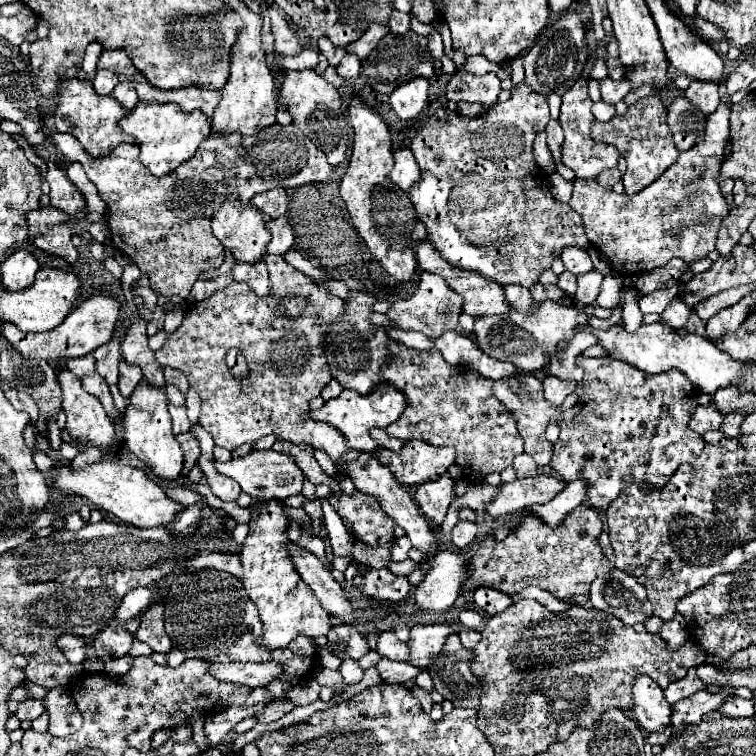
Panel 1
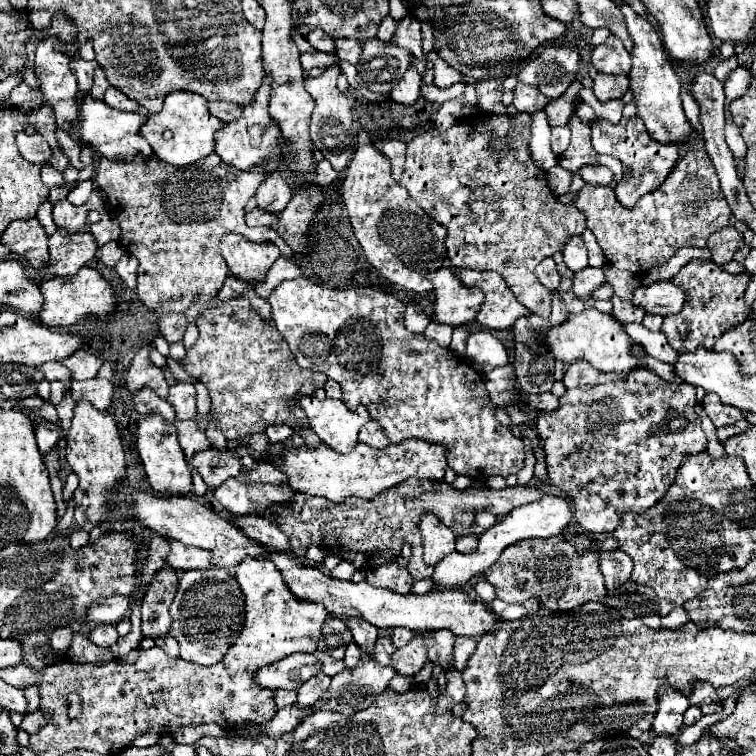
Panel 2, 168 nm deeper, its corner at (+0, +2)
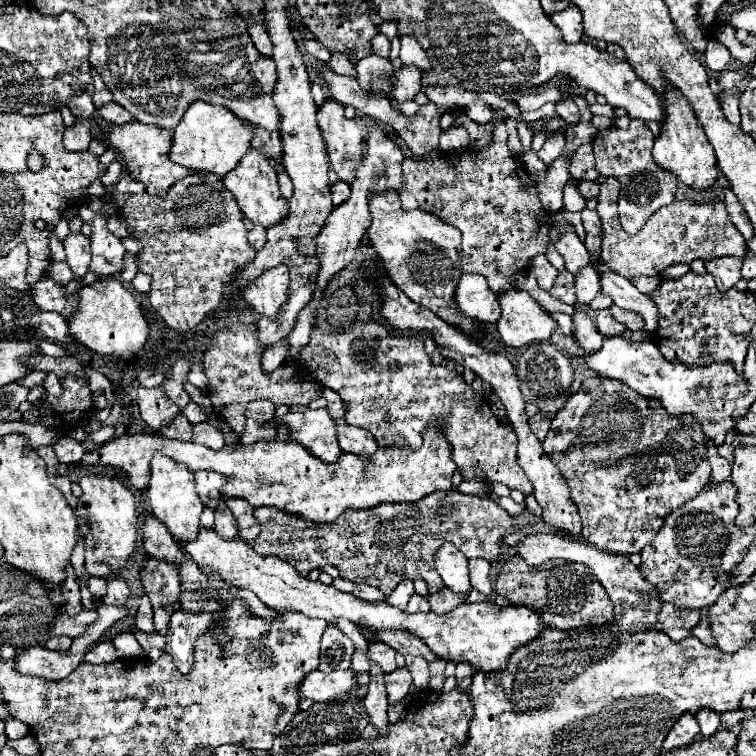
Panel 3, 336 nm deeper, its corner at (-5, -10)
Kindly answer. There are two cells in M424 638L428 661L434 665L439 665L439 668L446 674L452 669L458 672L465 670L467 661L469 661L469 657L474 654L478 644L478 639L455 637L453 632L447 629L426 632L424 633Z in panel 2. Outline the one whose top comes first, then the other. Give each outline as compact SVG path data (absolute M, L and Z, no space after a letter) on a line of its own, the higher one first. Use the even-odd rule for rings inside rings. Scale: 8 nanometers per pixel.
M447 629L426 632L424 638L428 661L439 665L443 673L447 674L452 670L451 657L456 639L453 632Z
M456 637L453 649L453 656L451 657L452 669L462 672L465 670L469 657L474 654L478 644L478 639Z

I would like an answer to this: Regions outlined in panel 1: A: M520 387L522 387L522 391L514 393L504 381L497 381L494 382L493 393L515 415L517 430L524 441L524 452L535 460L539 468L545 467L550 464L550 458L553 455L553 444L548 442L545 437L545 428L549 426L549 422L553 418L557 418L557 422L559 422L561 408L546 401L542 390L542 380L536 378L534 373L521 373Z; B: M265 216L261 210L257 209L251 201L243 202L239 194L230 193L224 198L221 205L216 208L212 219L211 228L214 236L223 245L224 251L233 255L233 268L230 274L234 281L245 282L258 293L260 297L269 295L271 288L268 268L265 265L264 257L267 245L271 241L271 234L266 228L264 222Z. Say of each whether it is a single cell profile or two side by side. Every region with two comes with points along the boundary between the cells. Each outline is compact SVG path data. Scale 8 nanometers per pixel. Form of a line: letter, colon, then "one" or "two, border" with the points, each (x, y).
A: one
B: two, border (234, 258), (248, 262), (261, 259)

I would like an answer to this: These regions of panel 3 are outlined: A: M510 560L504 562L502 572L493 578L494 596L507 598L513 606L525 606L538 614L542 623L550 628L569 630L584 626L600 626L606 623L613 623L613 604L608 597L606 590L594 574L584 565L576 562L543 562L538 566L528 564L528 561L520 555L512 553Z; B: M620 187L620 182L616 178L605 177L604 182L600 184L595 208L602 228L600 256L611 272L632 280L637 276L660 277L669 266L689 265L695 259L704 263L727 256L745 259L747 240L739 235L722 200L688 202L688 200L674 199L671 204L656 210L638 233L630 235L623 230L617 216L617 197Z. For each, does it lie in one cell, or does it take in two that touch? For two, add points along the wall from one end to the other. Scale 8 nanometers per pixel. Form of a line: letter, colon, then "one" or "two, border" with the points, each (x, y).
A: one
B: one

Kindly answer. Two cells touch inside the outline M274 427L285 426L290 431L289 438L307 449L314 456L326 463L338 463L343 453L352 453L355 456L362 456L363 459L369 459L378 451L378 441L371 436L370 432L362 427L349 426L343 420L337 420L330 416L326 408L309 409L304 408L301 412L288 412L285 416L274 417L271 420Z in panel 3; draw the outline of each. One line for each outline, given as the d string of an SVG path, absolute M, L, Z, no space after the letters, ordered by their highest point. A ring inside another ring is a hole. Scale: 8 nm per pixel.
M304 408L301 412L288 412L285 416L274 417L274 427L285 426L290 431L289 438L307 449L326 463L338 463L343 450L338 443L337 423L326 408Z
M343 420L337 423L337 438L343 453L352 453L355 456L362 456L363 459L374 456L379 449L378 441L370 432L362 427L349 426Z

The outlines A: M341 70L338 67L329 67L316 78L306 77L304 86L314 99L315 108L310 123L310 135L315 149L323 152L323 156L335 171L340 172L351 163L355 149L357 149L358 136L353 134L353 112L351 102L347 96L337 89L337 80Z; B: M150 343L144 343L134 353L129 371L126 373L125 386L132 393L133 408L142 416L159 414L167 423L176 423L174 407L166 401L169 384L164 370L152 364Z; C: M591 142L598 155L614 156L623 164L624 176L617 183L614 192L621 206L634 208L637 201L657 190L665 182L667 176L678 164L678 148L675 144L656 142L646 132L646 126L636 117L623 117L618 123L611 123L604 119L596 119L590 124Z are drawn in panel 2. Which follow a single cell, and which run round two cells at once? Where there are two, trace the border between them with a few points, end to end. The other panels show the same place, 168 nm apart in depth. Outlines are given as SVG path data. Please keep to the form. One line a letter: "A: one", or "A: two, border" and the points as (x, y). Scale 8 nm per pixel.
A: one
B: two, border (132, 393), (142, 387), (150, 387), (160, 397), (165, 399)
C: one

